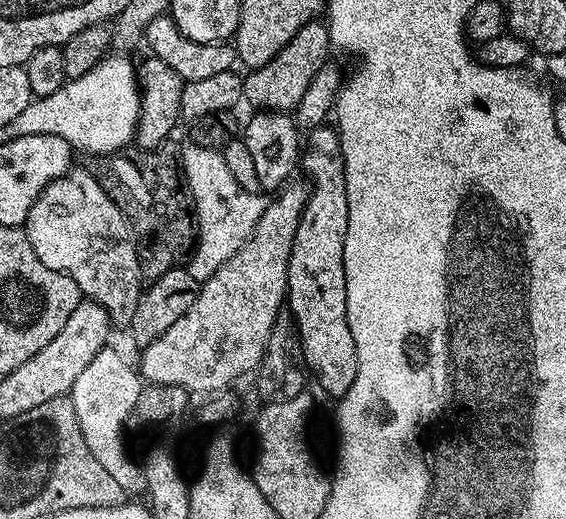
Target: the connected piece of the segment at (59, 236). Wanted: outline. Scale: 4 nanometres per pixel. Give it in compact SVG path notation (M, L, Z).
M71 169L65 175L60 175L58 179L48 183L35 201L35 205L31 205L31 213L25 218L23 230L29 238L31 249L35 249L39 261L43 261L47 269L55 269L71 277L71 281L79 285L86 300L98 303L109 311L114 324L132 324L135 305L143 290L137 244L124 213L115 205L115 201L111 201L111 197L102 189L99 181L95 181L95 177L89 175L88 170Z

